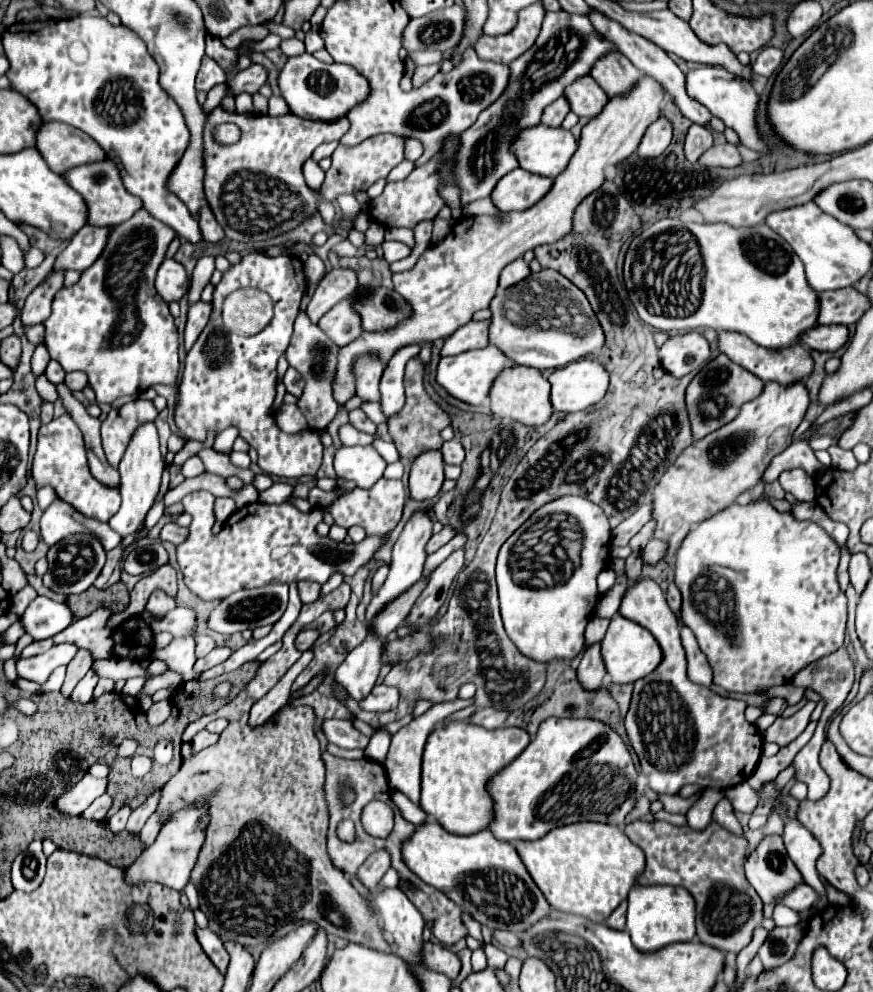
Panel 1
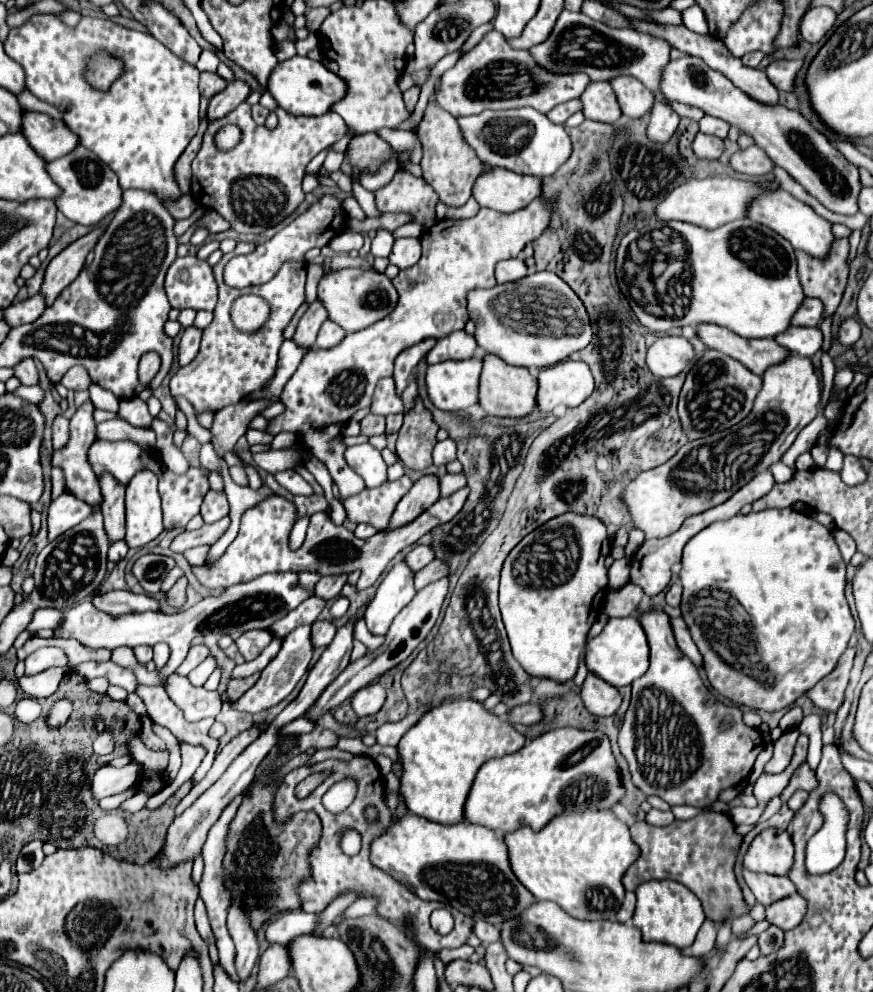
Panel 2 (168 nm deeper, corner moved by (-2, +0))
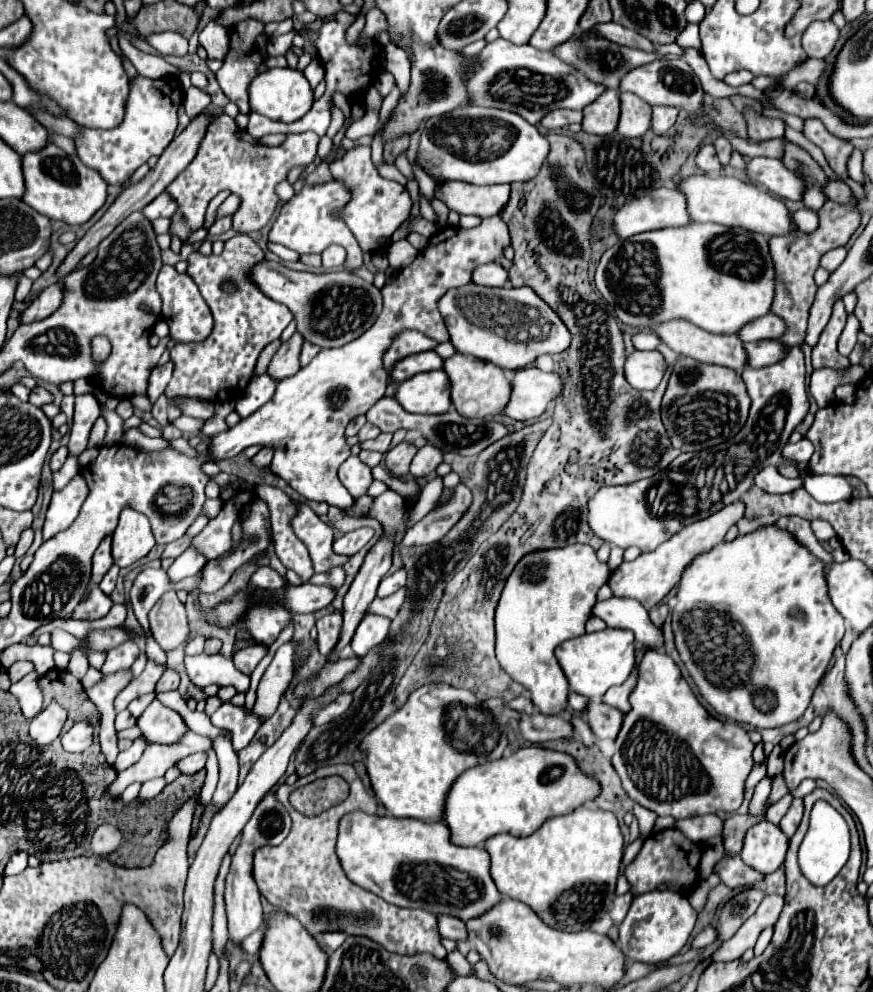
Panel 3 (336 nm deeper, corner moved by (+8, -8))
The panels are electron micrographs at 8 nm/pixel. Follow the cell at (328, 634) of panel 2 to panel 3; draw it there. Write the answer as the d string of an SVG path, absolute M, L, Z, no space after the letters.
M340 612L326 614L316 622L316 626L318 626L318 638L316 638L318 650L322 656L328 656L338 644L338 636L342 628L342 614Z

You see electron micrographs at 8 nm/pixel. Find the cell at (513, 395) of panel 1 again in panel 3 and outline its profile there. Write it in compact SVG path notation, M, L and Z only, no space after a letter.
M456 352L454 356L450 356L442 370L446 372L446 376L450 376L450 398L454 408L466 416L466 418L486 418L492 414L498 414L504 410L504 406L508 404L510 398L510 380L506 376L506 372L490 362L478 360L474 356L466 356Z

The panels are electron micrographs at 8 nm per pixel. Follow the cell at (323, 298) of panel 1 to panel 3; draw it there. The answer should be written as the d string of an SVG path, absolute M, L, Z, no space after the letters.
M296 332L288 342L284 342L278 352L274 354L270 366L268 366L268 374L274 376L276 382L288 378L288 376L294 376L298 370L300 370L300 348L302 348L302 336Z

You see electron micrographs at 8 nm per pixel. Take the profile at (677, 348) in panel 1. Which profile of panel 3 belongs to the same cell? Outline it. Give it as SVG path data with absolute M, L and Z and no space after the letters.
M656 350L634 352L626 358L624 376L628 384L636 390L654 390L666 372L664 356Z

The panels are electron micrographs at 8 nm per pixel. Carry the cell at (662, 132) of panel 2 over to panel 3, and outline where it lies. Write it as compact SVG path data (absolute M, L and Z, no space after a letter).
M656 106L652 112L652 130L656 134L664 134L668 128L674 126L678 118L678 110L670 106Z

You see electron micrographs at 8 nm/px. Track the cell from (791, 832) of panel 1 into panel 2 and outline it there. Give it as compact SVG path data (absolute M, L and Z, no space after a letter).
M828 793L820 801L820 812L824 816L824 826L806 844L806 872L810 876L826 874L834 870L844 860L844 832L846 832L846 808L836 794Z

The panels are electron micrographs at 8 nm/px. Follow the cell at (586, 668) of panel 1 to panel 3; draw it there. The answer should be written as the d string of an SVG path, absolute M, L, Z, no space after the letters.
M590 702L588 704L588 710L586 710L586 722L590 724L592 732L604 740L604 738L610 738L610 740L616 740L618 736L618 728L622 726L622 712L618 712L616 708L610 708L608 704L594 704Z

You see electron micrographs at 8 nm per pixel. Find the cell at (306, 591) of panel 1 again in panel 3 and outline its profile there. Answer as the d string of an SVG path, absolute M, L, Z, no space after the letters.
M342 566L338 568L332 568L330 572L322 572L322 574L314 574L310 578L312 584L330 584L332 588L340 588L344 584L344 578L346 578L346 572Z

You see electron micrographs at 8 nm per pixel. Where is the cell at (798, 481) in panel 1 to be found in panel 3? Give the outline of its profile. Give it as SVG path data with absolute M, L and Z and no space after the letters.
M774 466L770 468L764 468L762 472L756 474L754 478L756 486L760 486L762 490L766 492L772 492L772 494L786 494L786 492L792 492L792 490L798 490L802 484L804 484L804 474L800 474L800 478L784 478L778 474L778 470Z

